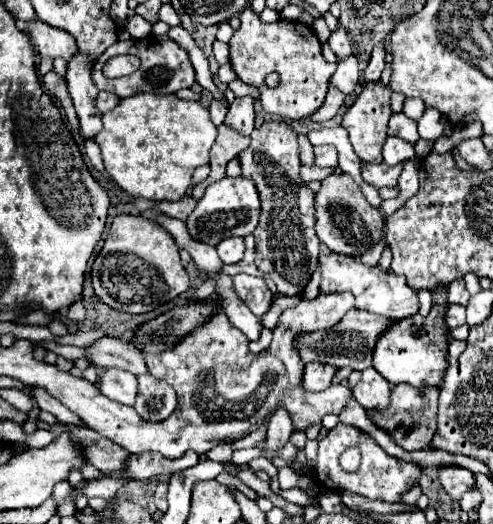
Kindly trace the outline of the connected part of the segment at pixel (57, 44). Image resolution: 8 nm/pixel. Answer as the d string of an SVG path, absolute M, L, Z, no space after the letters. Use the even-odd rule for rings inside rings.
M39 17L29 21L27 33L41 57L51 57L51 59L63 57L69 61L77 49L75 39L67 31L51 27L45 21L41 21Z

